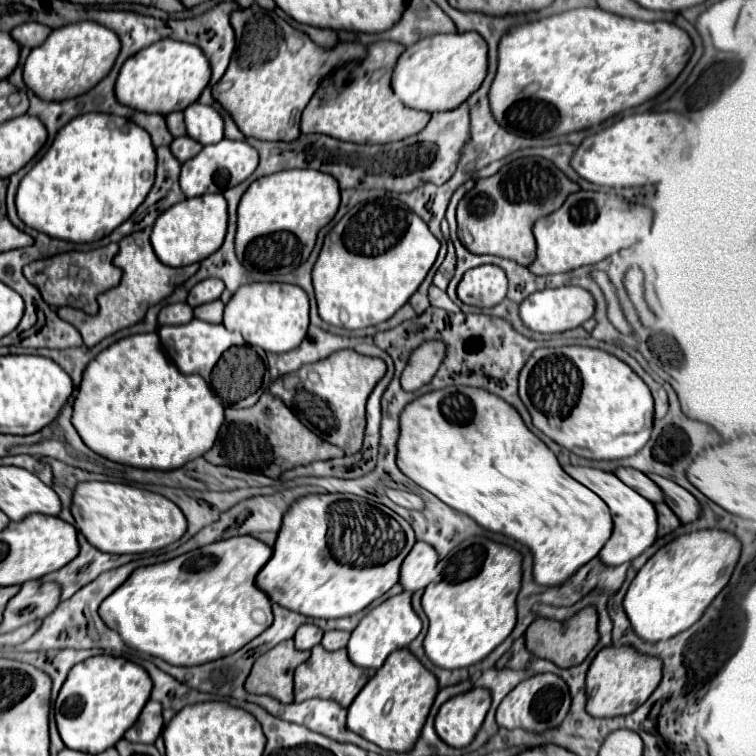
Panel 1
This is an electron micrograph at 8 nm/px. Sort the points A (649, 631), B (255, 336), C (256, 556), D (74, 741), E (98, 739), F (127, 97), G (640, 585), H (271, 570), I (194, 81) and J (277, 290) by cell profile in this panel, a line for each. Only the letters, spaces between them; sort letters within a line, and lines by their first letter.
A G
B J
C
D E
F I
H

